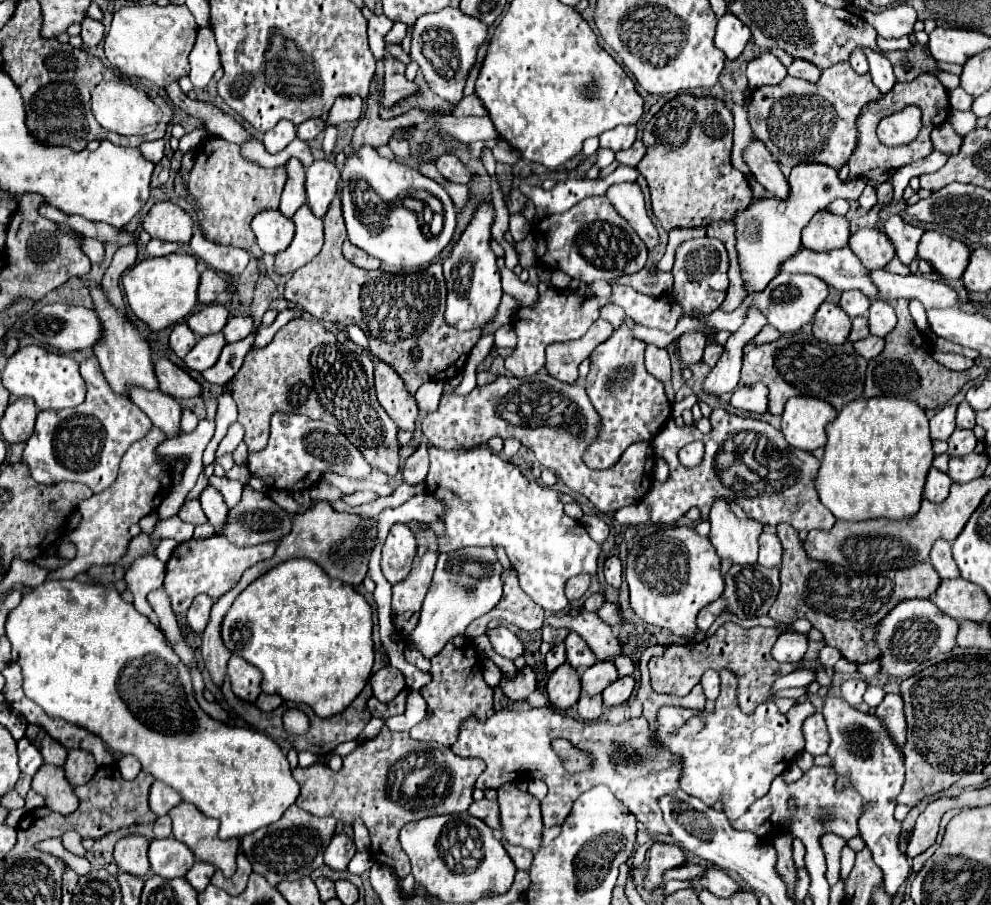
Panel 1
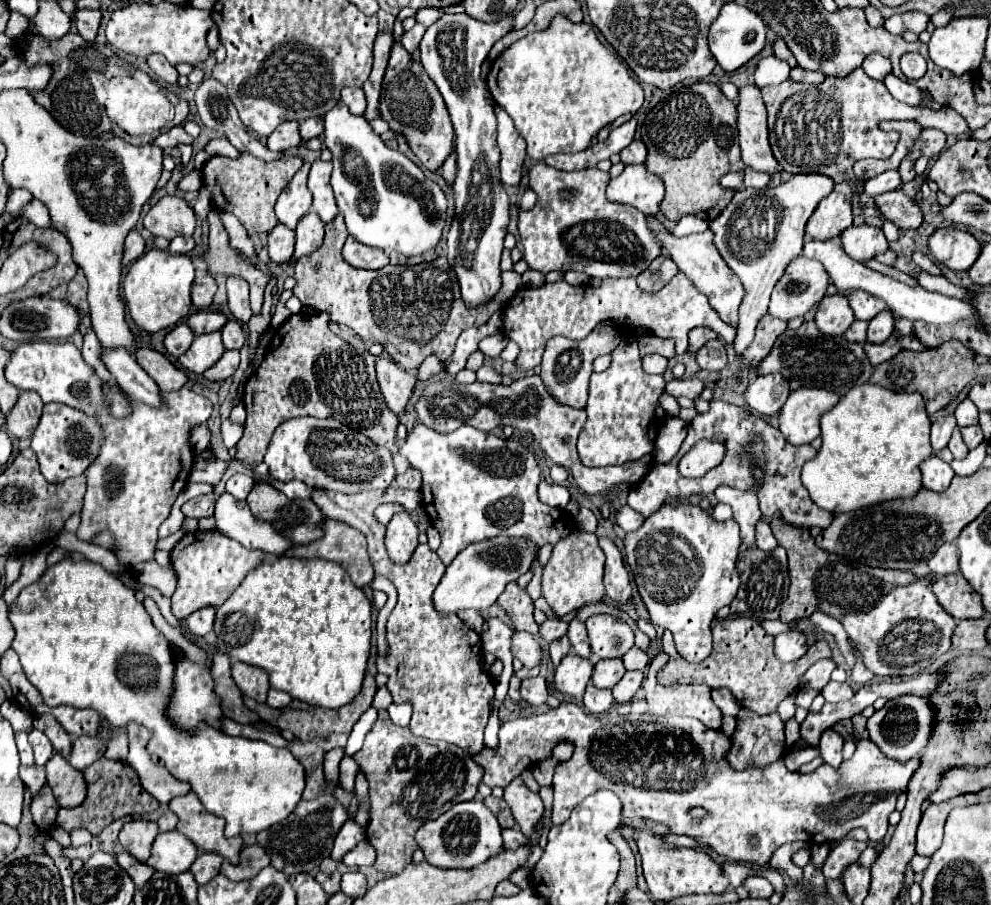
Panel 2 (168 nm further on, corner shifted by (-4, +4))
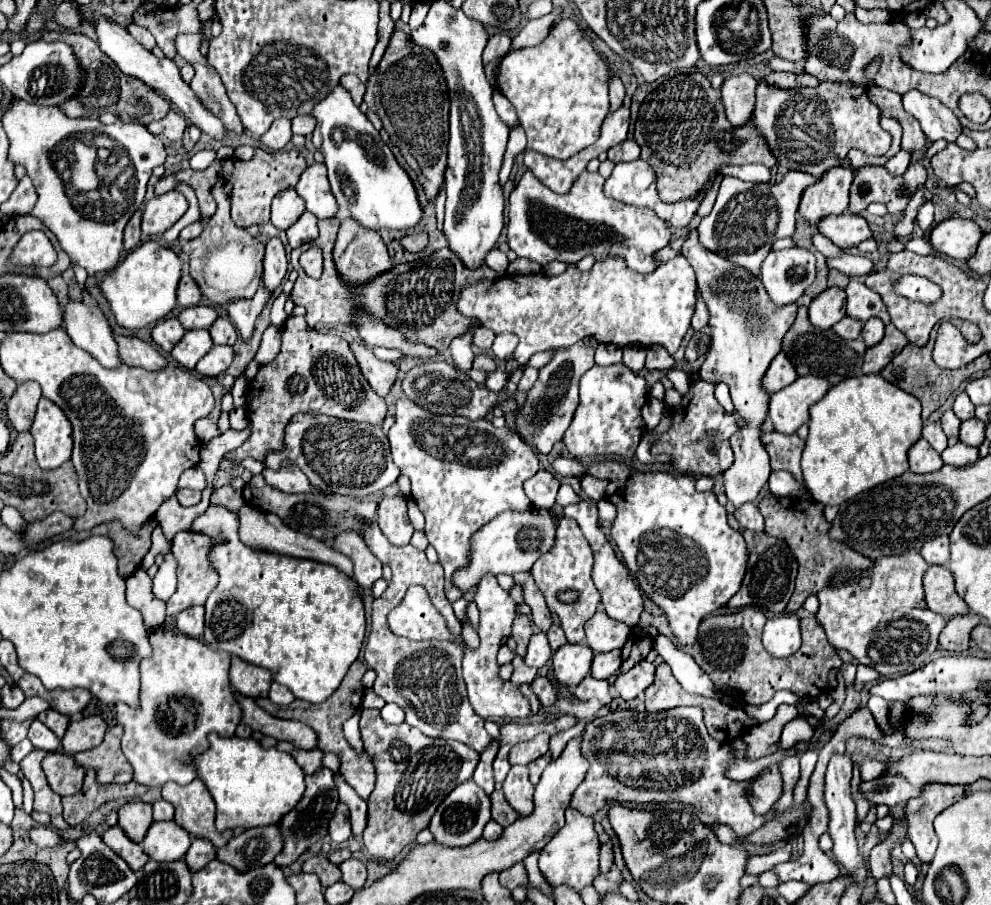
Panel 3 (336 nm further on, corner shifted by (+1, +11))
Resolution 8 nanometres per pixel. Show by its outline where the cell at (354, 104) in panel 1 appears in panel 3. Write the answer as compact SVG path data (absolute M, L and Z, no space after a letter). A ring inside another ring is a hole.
M346 74L346 76L342 76L342 80L340 80L340 84L352 94L352 100L360 106L360 102L362 102L362 96L364 96L364 90L366 90L366 86L364 86L364 82L360 82L360 78L358 76L352 76L352 74Z

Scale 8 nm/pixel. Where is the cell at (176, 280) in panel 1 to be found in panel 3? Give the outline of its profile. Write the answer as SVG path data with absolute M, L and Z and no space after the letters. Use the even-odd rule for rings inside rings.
M156 242L138 244L116 268L102 280L100 290L106 296L118 326L126 330L140 330L164 318L176 304L176 288L182 274L182 260L170 248L158 248Z

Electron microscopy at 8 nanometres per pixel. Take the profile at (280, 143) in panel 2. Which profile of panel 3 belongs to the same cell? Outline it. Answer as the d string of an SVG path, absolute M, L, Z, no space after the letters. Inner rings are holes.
M280 118L270 126L270 130L264 136L260 136L260 142L264 146L268 146L270 150L282 150L290 142L290 138L292 138L290 120L288 118Z

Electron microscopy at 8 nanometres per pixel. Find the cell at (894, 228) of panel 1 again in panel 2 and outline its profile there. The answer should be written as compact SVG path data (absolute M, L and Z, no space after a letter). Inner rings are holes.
M889 191L875 199L879 211L895 223L901 231L917 231L923 225L923 213L919 205L905 197L901 191Z

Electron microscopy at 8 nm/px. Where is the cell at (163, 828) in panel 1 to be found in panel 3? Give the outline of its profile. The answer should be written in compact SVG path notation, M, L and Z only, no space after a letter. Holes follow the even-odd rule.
M156 800L154 802L154 820L172 820L174 818L174 806L166 800Z

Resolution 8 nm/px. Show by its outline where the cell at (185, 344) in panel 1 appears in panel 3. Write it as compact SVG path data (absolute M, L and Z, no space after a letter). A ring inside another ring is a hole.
M166 318L162 322L158 322L152 330L152 340L164 350L170 352L174 348L174 344L180 342L180 338L184 336L184 328L176 318Z

